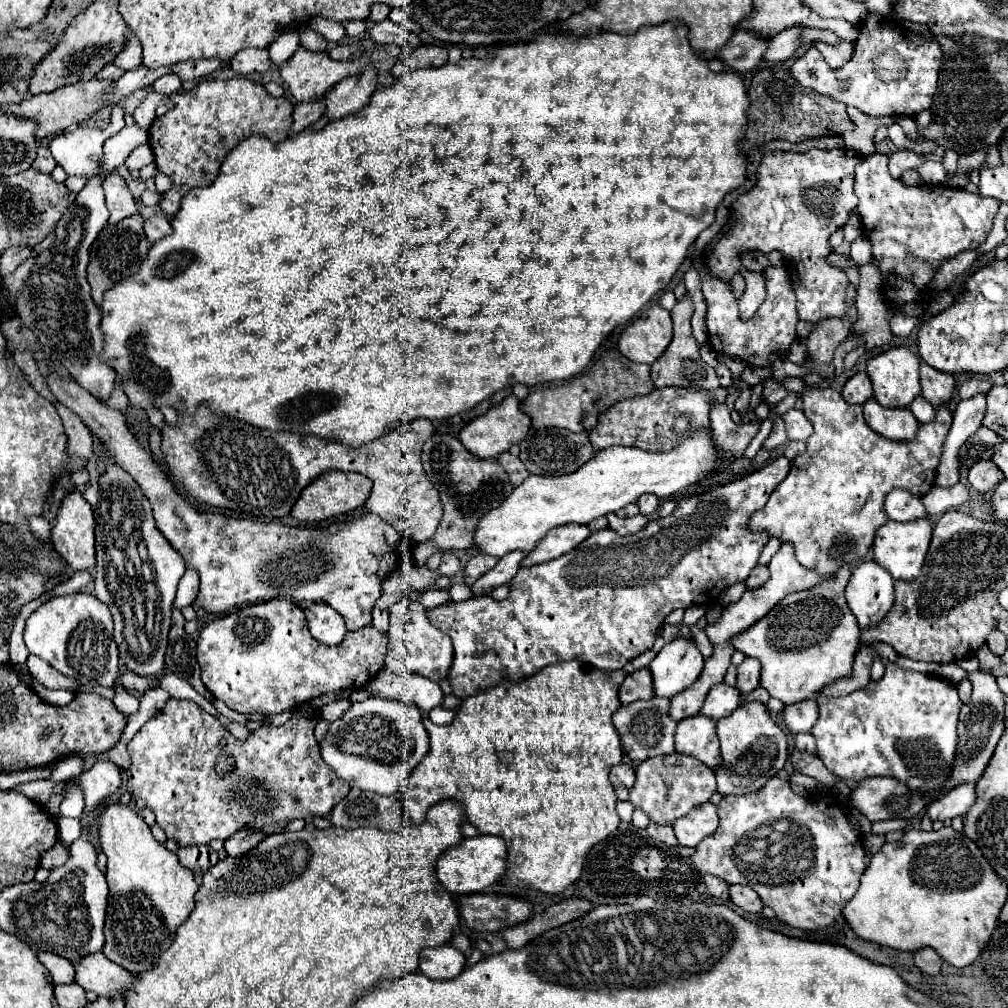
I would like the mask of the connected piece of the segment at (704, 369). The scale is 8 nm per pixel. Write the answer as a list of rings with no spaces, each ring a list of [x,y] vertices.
[[[685,297],[683,301],[677,301],[677,305],[671,311],[673,317],[673,341],[669,343],[669,347],[665,349],[665,353],[651,365],[651,381],[655,383],[655,387],[687,387],[687,389],[705,389],[705,391],[715,391],[719,389],[719,379],[715,375],[715,369],[709,367],[701,355],[699,355],[699,345],[691,333],[691,299]]]

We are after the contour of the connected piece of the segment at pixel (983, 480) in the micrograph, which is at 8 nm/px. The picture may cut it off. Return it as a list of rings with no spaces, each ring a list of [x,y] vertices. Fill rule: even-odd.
[[[979,461],[969,469],[969,483],[981,493],[989,493],[1001,479],[1003,473],[993,461]]]

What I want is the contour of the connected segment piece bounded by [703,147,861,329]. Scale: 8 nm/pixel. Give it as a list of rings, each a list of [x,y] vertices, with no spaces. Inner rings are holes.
[[[847,147],[831,151],[811,149],[807,153],[765,153],[757,169],[759,183],[733,203],[727,225],[713,237],[703,253],[709,269],[719,277],[731,279],[735,273],[743,275],[747,283],[739,299],[739,315],[743,321],[751,319],[766,298],[763,275],[747,269],[741,271],[739,263],[741,251],[757,249],[763,253],[783,253],[783,267],[795,285],[796,307],[801,319],[819,323],[837,317],[847,321],[851,329],[855,327],[857,309],[853,303],[847,303],[849,281],[841,269],[827,263],[827,255],[833,251],[829,245],[831,233],[843,227],[849,219],[849,211],[857,207],[857,195],[853,191],[857,161],[861,161],[861,155]],[[823,235],[827,235],[827,239],[823,239]]]

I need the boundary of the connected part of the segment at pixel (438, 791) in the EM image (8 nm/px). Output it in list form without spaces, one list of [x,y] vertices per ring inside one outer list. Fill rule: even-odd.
[[[579,659],[547,665],[521,681],[501,679],[489,689],[463,699],[449,725],[435,725],[423,719],[431,747],[415,767],[405,787],[399,789],[405,821],[421,825],[425,813],[437,801],[453,797],[465,803],[467,819],[479,833],[499,835],[507,841],[509,859],[505,881],[515,887],[529,885],[543,893],[561,893],[581,875],[589,849],[611,835],[619,817],[615,811],[617,795],[609,781],[611,765],[623,759],[621,741],[611,715],[619,709],[619,687],[627,677],[623,669],[609,673],[593,669]]]

